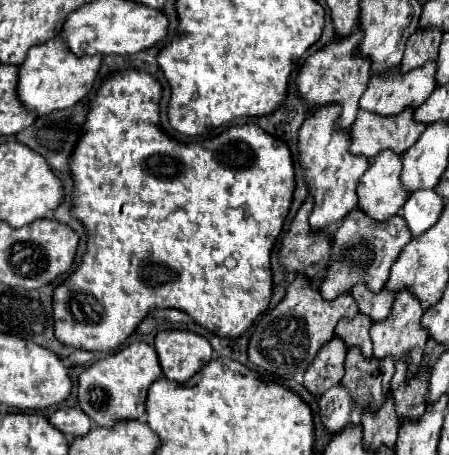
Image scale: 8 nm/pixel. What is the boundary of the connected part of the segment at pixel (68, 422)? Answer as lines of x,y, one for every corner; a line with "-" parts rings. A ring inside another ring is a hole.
61,408
49,416
49,422
59,428
67,438
85,436
93,426
91,418
81,408

